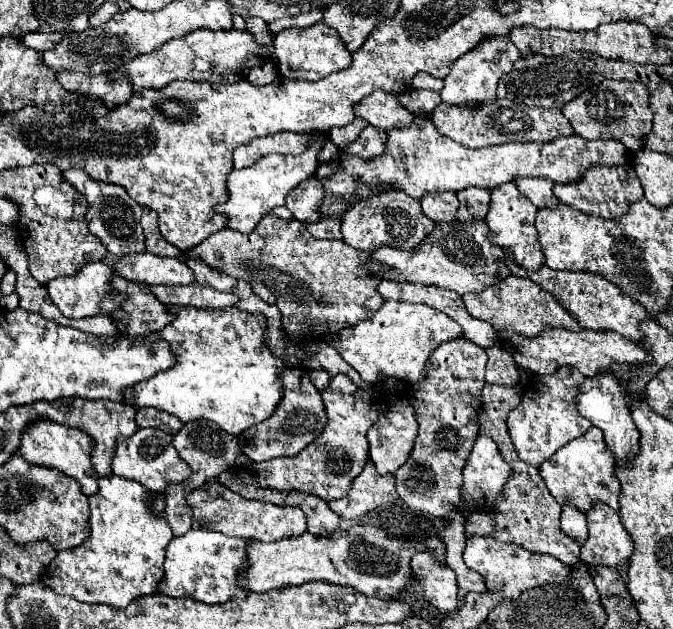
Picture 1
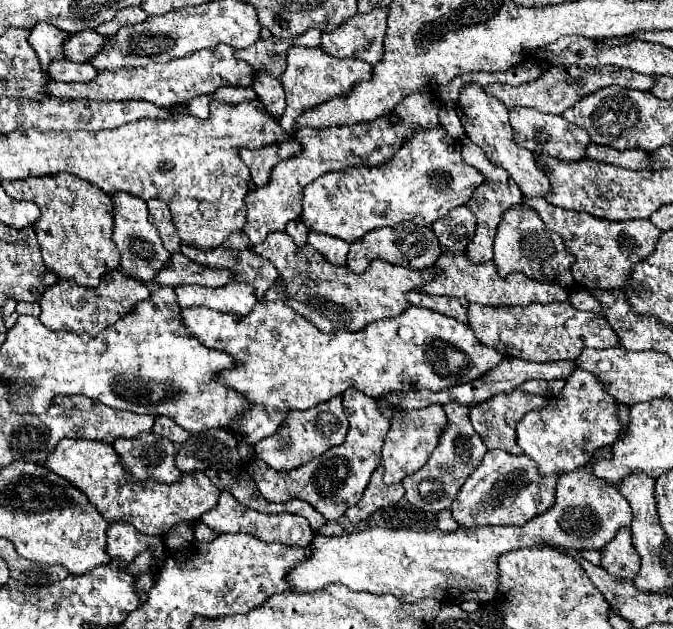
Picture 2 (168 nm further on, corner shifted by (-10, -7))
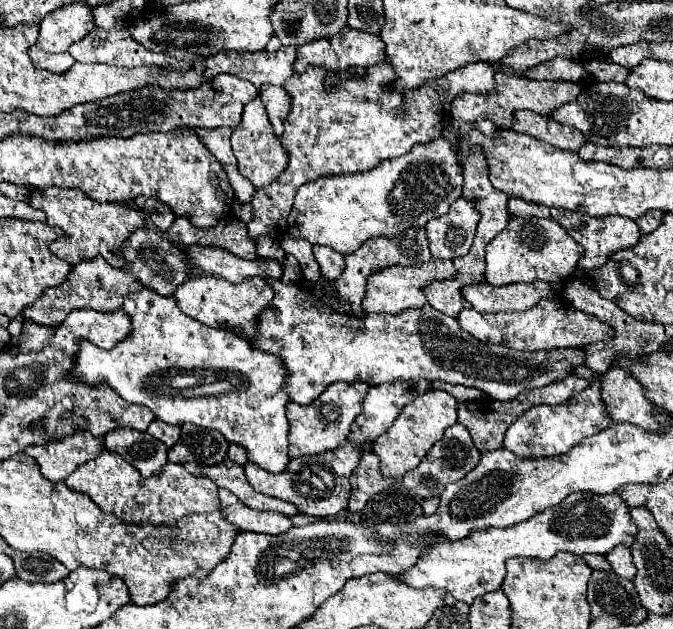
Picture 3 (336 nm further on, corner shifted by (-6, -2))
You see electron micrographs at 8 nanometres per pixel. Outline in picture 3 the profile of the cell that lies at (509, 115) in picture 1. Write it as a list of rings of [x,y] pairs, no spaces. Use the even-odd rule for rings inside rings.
[[[519,111],[515,117],[517,117],[517,121],[515,121],[513,129],[517,133],[527,133],[557,149],[577,153],[579,147],[585,143],[585,137],[581,135],[581,131],[563,127],[563,125],[555,123],[551,117],[541,117],[533,111]]]

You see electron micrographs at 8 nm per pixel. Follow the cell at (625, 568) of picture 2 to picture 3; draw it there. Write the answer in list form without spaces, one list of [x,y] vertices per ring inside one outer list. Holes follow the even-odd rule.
[[[615,547],[615,551],[611,551],[611,553],[607,555],[607,559],[609,559],[609,563],[611,563],[611,569],[613,569],[617,575],[621,575],[621,577],[625,577],[625,579],[633,579],[633,577],[635,577],[637,569],[635,569],[635,565],[633,565],[631,551],[629,551],[627,547]]]

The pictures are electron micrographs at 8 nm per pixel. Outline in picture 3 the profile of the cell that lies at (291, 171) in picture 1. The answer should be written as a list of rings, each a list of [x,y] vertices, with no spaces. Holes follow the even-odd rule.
[[[387,61],[377,63],[373,67],[367,67],[367,75],[363,79],[351,79],[345,83],[339,83],[335,91],[325,89],[325,75],[327,71],[321,67],[309,67],[307,75],[293,75],[287,83],[285,89],[289,91],[293,99],[293,109],[289,117],[285,119],[285,133],[281,135],[283,147],[289,147],[289,167],[285,173],[275,179],[269,187],[257,189],[253,195],[253,211],[255,217],[247,225],[249,237],[255,239],[259,235],[271,235],[275,239],[281,239],[287,227],[287,217],[293,207],[293,199],[297,193],[297,187],[315,181],[319,177],[331,177],[331,175],[341,175],[341,173],[363,173],[373,167],[377,167],[385,159],[395,159],[399,155],[405,155],[413,149],[417,143],[431,143],[435,141],[443,127],[449,123],[449,107],[451,101],[461,95],[461,93],[487,93],[493,91],[495,87],[495,71],[491,63],[471,63],[471,67],[463,67],[459,71],[451,71],[451,75],[443,75],[435,81],[427,81],[423,87],[411,89],[411,91],[395,91],[395,73],[393,67],[389,67]]]

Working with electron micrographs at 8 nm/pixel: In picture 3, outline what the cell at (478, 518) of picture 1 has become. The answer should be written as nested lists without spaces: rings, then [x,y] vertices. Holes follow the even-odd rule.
[[[571,493],[567,499],[563,499],[563,503],[549,507],[547,511],[507,529],[477,531],[461,541],[435,537],[433,545],[419,557],[417,565],[407,573],[401,573],[399,579],[417,589],[447,589],[457,601],[471,605],[477,595],[497,591],[501,587],[505,579],[507,557],[551,559],[559,551],[567,551],[573,555],[607,555],[617,545],[631,547],[635,543],[635,535],[637,527],[635,523],[631,523],[629,507],[619,495]]]

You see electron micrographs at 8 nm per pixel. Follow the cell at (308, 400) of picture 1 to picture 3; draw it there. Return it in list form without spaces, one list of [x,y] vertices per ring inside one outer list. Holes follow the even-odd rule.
[[[333,383],[329,385],[311,405],[287,405],[287,419],[289,419],[289,455],[303,457],[303,455],[319,455],[325,451],[333,451],[341,447],[349,435],[349,427],[355,417],[363,411],[363,397],[371,385],[369,383]]]

